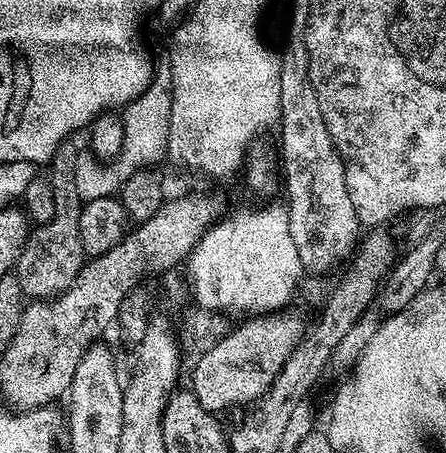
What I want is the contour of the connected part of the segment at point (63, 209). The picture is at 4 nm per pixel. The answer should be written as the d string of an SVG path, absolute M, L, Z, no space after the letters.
M67 141L61 143L56 153L50 159L46 175L49 183L52 185L52 193L56 202L56 213L53 219L42 225L35 226L26 236L26 244L22 246L22 252L16 264L16 274L18 284L22 287L23 296L31 300L54 298L55 295L62 294L74 283L75 277L82 271L82 266L86 262L86 256L83 253L83 241L80 239L80 213L82 212L83 201L78 195L76 188L76 169L80 160L80 152L72 145L73 142Z

